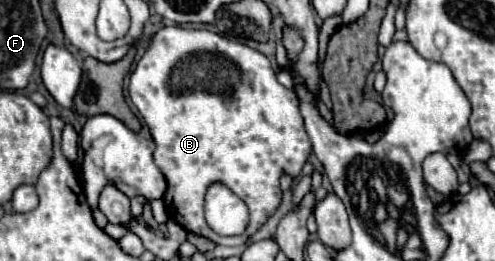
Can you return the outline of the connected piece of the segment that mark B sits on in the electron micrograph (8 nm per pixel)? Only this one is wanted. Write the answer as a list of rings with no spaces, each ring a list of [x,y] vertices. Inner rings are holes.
[[[162,27],[154,35],[150,47],[146,49],[134,73],[130,75],[128,95],[140,111],[140,115],[144,117],[146,125],[150,127],[152,139],[156,143],[154,163],[164,173],[168,183],[166,193],[162,197],[168,217],[182,225],[186,231],[212,239],[218,245],[246,243],[248,237],[254,235],[258,227],[280,205],[280,175],[288,173],[290,177],[296,177],[312,151],[312,143],[304,129],[304,119],[300,117],[298,97],[294,91],[282,87],[276,81],[276,73],[266,55],[242,43],[228,41],[226,37],[220,37],[212,31]],[[216,181],[222,181],[248,205],[248,233],[238,237],[220,237],[206,225],[204,195],[206,189]]]

